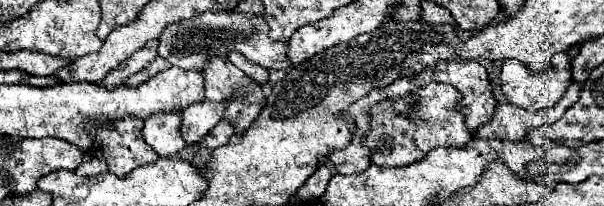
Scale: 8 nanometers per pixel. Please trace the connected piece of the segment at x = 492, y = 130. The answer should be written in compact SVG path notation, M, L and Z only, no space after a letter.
M508 102L498 104L492 122L486 122L480 130L476 130L476 138L504 138L510 142L520 142L520 138L526 138L526 132L522 132L522 108Z

